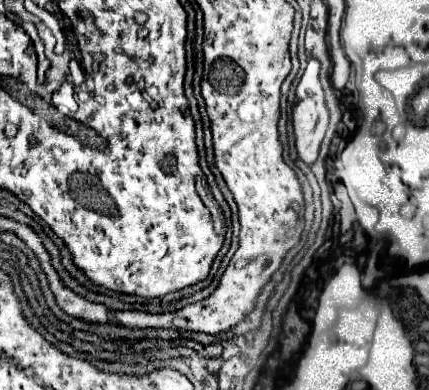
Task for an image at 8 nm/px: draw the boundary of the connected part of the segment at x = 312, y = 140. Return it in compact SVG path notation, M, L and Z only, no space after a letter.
M308 58L308 66L296 88L296 102L292 108L298 156L306 164L316 162L330 118L318 74L320 62L316 58Z

